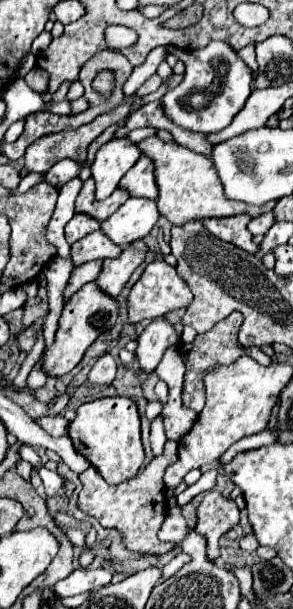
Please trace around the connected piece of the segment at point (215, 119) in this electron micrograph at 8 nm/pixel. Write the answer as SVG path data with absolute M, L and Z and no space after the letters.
M212 40L204 48L192 52L172 48L172 54L176 54L184 62L186 72L182 82L162 98L168 118L192 132L210 134L226 128L232 118L244 108L252 92L252 70L242 62L232 46L220 40Z

